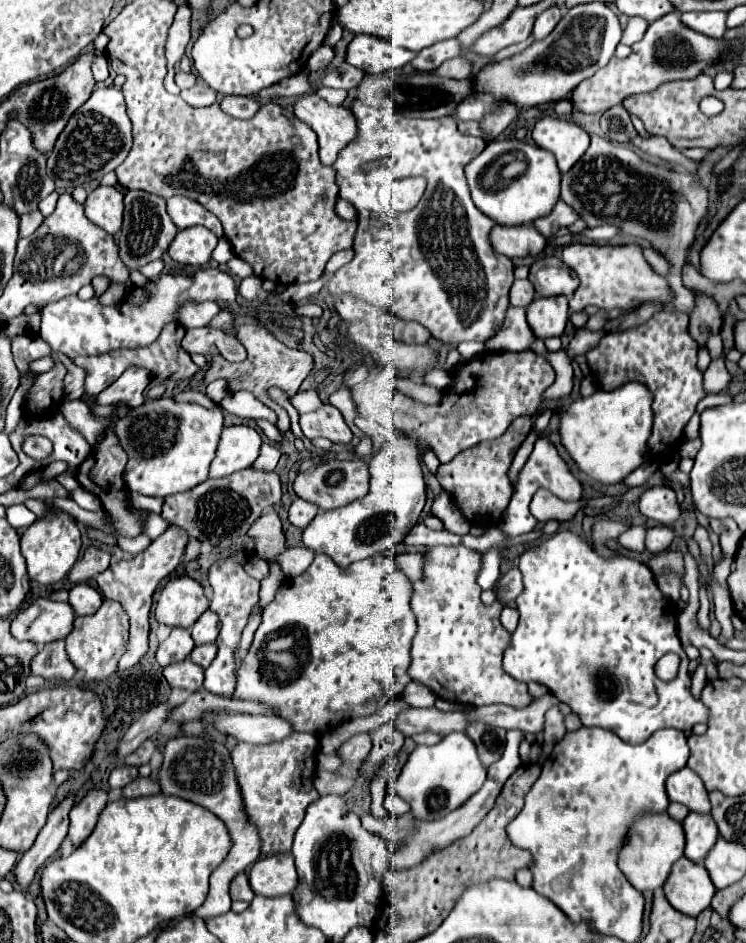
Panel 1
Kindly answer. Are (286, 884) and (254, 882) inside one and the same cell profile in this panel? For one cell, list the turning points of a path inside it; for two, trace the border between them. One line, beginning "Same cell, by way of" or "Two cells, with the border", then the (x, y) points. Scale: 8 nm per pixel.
Same cell, by way of (266, 888)

